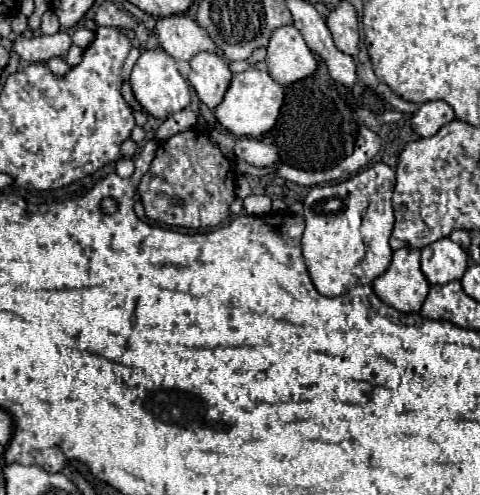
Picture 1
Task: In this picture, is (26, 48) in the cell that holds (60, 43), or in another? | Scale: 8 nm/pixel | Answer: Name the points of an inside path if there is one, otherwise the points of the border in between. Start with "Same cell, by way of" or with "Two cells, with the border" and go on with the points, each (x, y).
Same cell, by way of (43, 52)

